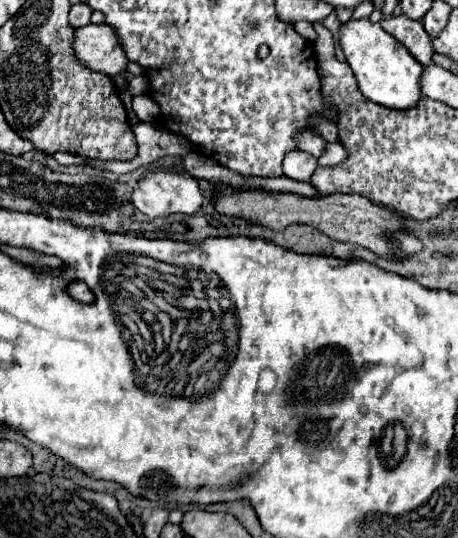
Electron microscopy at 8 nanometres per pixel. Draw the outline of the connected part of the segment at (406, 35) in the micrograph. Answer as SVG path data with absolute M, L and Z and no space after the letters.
M393 16L379 22L381 28L401 42L417 62L429 66L433 60L433 44L429 34L423 28L421 20L409 20L407 16Z

